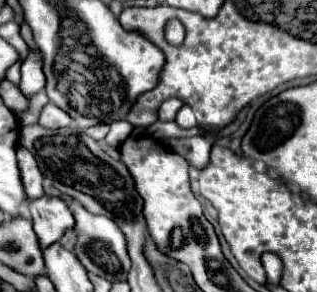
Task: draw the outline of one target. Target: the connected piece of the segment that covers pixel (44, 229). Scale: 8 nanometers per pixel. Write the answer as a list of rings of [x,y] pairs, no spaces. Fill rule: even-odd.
[[[43,196],[43,198],[31,200],[29,212],[33,218],[33,230],[39,238],[41,250],[55,244],[75,224],[71,210],[61,198]]]

